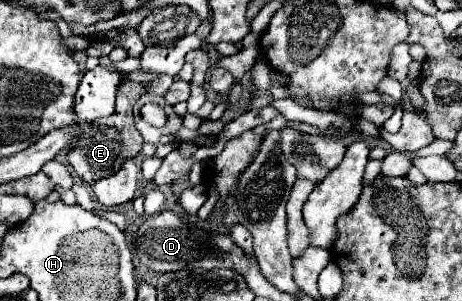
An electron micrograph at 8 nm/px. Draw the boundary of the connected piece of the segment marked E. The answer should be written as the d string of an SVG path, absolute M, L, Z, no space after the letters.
M160 74L151 81L149 86L136 81L124 81L118 87L114 113L102 125L98 125L98 121L96 123L82 123L82 135L78 137L78 143L74 143L74 147L66 155L66 159L72 165L78 179L82 179L84 183L96 183L98 179L104 179L106 175L112 175L114 171L118 171L118 167L124 163L124 159L134 159L140 153L144 139L134 125L132 107L136 105L136 101L144 93L164 96L173 82L173 77L166 74Z

